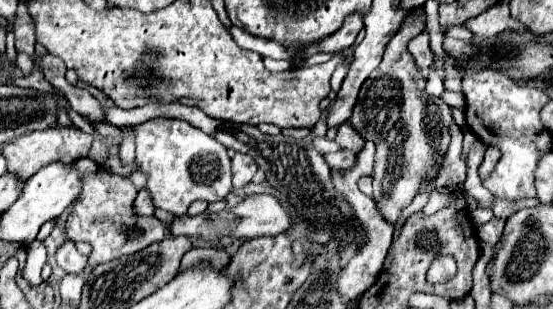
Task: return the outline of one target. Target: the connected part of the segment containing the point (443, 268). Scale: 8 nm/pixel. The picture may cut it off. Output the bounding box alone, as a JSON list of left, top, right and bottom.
[427,255,457,283]

